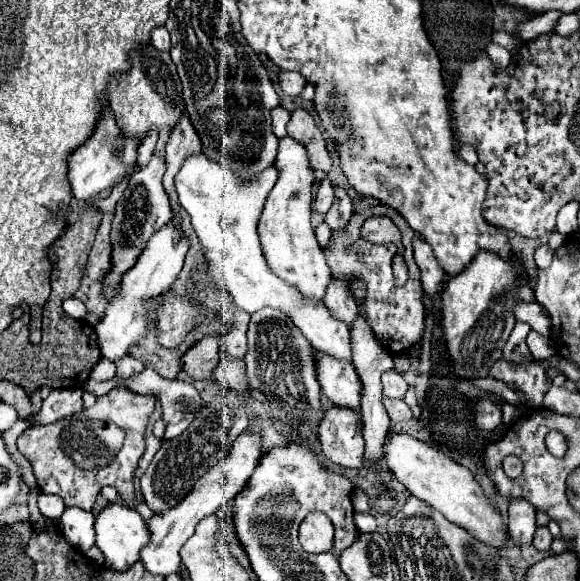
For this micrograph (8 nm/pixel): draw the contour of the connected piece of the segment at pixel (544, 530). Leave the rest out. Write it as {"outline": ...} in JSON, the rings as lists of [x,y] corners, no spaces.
{"outline":[[[538,527],[536,533],[534,533],[534,539],[532,539],[532,545],[538,549],[538,551],[550,551],[550,545],[552,545],[552,535],[548,531],[548,527]]]}

